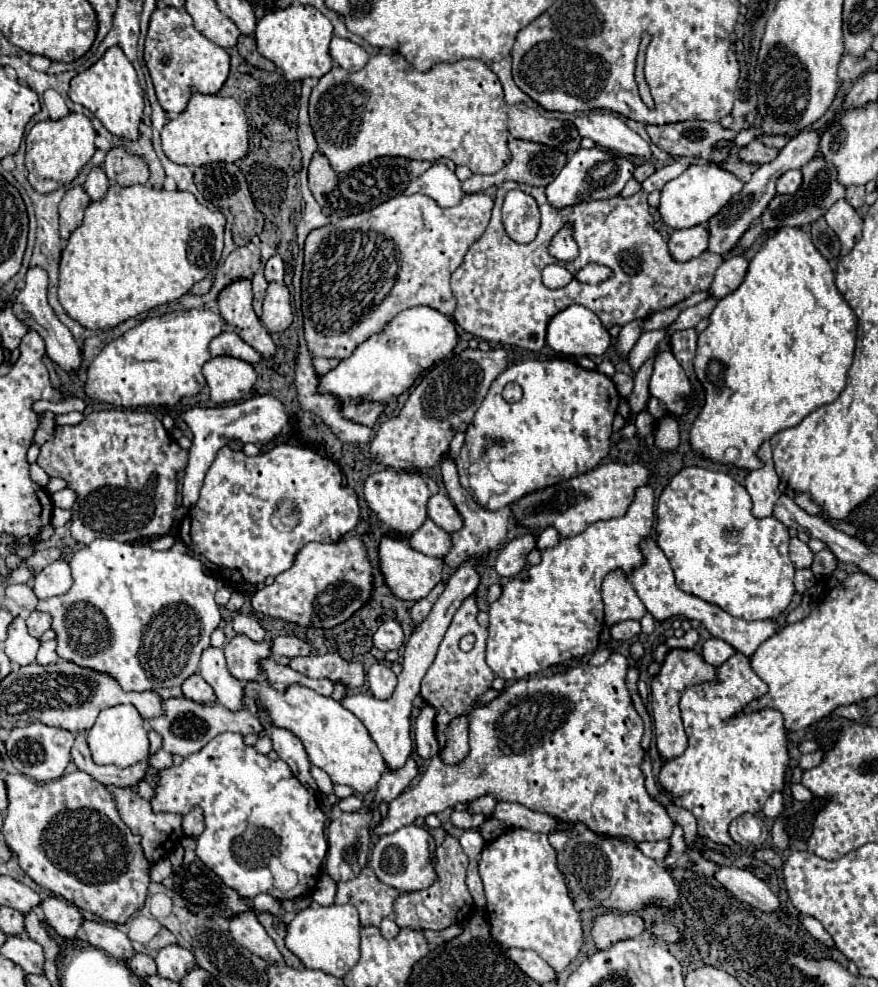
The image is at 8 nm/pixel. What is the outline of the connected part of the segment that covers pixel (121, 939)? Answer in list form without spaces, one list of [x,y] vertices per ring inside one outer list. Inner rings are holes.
[[[85,921],[83,931],[87,935],[87,941],[93,947],[105,951],[107,955],[111,955],[119,961],[129,961],[135,955],[135,949],[133,949],[129,937],[123,931],[115,929],[115,925],[101,923],[101,921]]]

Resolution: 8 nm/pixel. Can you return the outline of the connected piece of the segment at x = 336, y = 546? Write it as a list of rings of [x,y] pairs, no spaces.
[[[359,537],[337,543],[309,543],[297,555],[293,569],[279,573],[275,583],[259,589],[251,603],[253,609],[273,619],[297,623],[301,627],[333,629],[351,619],[373,595],[373,567],[367,547]]]

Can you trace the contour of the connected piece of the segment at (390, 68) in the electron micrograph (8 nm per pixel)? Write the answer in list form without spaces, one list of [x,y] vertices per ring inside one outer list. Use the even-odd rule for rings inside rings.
[[[379,53],[355,73],[333,67],[319,79],[311,93],[309,117],[319,149],[337,173],[351,171],[375,157],[407,157],[419,161],[447,157],[455,165],[469,167],[473,173],[497,173],[511,157],[507,147],[507,105],[501,83],[497,75],[477,59],[439,63],[423,73],[399,53]]]

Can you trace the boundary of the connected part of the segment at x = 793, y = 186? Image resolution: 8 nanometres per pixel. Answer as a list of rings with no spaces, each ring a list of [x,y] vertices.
[[[789,171],[783,177],[779,177],[777,193],[779,195],[793,195],[801,187],[801,181],[803,181],[803,175],[799,171]]]

